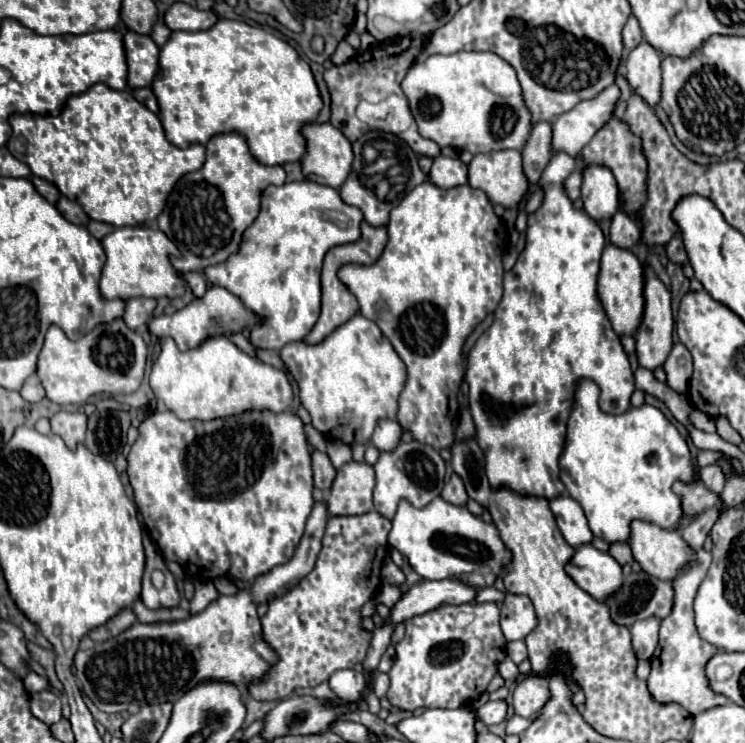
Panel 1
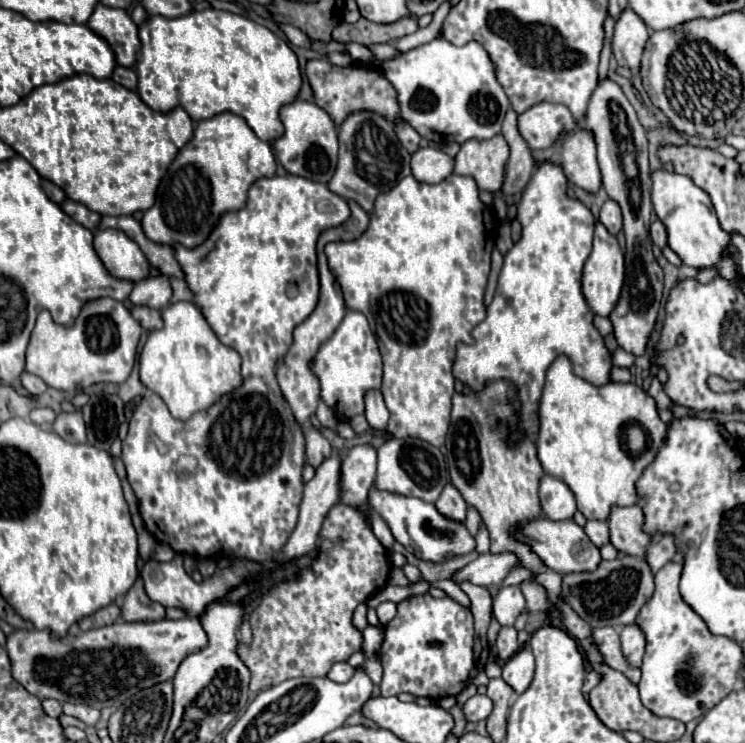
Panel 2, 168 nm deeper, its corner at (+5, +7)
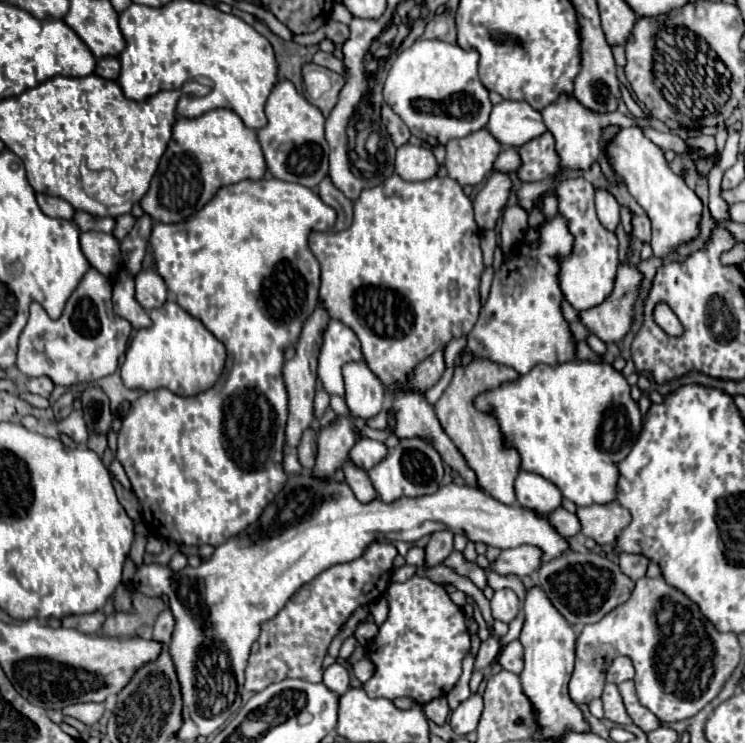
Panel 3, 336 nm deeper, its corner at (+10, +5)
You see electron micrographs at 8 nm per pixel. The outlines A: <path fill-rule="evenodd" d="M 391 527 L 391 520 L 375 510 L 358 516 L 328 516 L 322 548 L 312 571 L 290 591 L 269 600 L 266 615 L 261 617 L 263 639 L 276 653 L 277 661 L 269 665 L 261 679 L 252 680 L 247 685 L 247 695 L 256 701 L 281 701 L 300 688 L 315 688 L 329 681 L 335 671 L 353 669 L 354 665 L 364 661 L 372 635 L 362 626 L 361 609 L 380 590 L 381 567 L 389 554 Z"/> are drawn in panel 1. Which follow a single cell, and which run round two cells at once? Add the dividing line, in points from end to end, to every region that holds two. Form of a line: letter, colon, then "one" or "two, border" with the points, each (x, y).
A: one

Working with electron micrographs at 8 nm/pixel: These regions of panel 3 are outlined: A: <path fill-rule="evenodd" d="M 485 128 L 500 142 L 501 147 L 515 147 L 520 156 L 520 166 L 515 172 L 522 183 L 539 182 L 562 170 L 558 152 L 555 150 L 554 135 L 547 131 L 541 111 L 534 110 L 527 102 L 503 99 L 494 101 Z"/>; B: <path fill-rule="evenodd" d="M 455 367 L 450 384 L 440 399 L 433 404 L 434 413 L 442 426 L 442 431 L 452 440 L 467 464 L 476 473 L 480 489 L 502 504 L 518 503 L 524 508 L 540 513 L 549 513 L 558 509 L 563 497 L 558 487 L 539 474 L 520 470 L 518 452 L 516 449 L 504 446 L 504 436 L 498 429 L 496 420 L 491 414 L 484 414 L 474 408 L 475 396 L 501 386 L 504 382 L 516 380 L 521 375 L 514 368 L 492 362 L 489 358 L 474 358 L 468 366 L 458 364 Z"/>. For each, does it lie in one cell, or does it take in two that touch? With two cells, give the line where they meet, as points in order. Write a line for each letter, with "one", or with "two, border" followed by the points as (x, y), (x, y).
A: two, border (546, 132), (530, 139), (514, 146)
B: two, border (519, 469), (513, 482), (513, 491), (517, 502)

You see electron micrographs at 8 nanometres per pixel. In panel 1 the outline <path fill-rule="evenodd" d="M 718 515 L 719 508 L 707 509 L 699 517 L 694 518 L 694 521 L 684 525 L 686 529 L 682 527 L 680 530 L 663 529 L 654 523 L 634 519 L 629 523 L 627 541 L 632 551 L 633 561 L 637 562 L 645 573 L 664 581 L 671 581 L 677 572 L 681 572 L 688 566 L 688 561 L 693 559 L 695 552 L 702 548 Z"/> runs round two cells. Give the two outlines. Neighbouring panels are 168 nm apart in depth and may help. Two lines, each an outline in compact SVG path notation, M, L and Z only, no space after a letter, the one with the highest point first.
M719 508L707 509L699 517L694 518L694 521L684 525L686 529L683 529L683 527L680 529L682 539L692 550L697 552L702 548L718 515Z
M634 519L629 523L627 542L632 551L633 561L637 562L645 573L664 581L671 581L673 576L684 570L688 566L688 561L695 556L695 551L682 539L680 530L663 529L641 519Z

